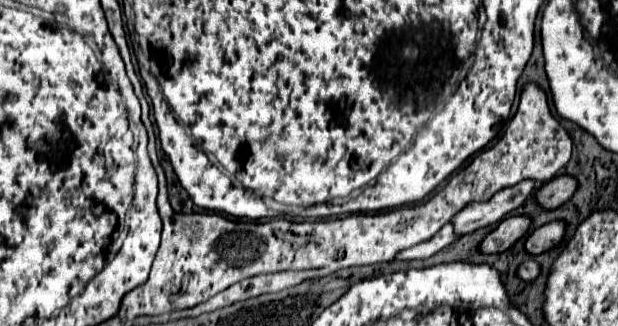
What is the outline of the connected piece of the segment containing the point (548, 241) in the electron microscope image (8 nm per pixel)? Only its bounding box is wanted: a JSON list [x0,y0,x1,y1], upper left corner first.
[525,222,565,254]

